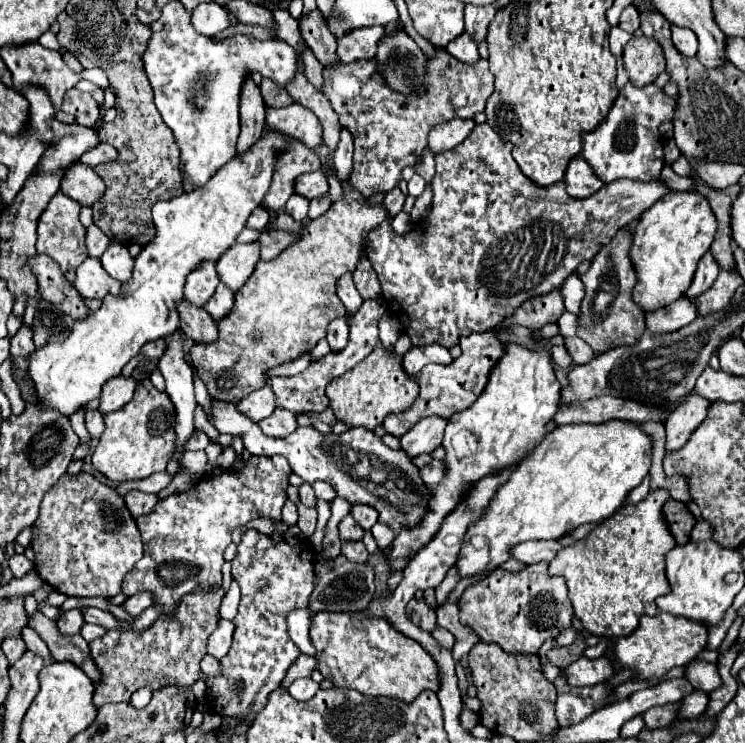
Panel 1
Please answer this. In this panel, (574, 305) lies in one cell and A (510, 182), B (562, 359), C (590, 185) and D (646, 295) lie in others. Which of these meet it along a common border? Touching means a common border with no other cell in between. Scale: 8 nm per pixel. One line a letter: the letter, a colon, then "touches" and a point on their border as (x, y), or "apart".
A: touches (565, 279)
B: apart
C: apart
D: apart

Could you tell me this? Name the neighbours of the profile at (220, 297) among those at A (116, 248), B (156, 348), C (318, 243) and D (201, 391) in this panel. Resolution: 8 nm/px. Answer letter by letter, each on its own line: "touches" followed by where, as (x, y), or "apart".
A: apart
B: apart
C: touches (230, 310)
D: apart

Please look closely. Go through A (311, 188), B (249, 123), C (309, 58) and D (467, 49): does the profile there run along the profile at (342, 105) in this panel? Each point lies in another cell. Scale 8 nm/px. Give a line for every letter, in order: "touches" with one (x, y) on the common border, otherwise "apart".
A: apart
B: apart
C: touches (322, 77)
D: touches (458, 59)

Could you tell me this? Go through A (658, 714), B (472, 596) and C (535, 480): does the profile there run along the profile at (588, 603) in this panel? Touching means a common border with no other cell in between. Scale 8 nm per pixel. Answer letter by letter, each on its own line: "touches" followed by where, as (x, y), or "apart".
A: apart
B: touches (566, 587)
C: touches (610, 516)

